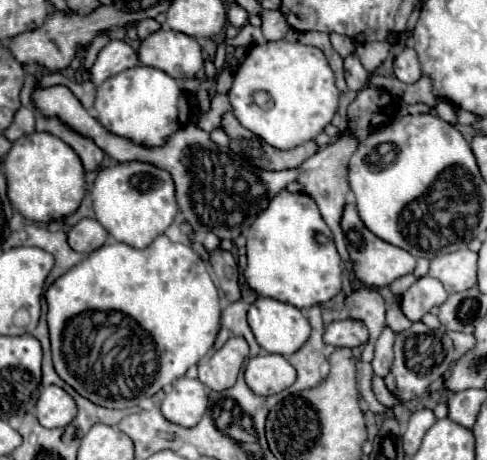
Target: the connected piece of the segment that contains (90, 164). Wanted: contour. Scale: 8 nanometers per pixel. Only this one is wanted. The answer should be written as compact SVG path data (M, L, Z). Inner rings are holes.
M55 124L53 134L59 136L63 142L67 142L77 152L77 156L81 158L87 172L95 172L101 166L105 154L93 142L89 142L89 138L81 138L77 132L73 132L61 124Z

